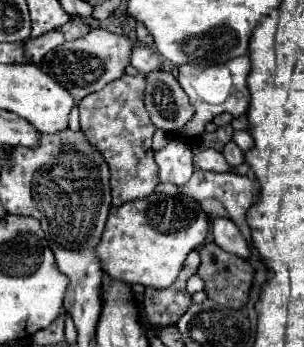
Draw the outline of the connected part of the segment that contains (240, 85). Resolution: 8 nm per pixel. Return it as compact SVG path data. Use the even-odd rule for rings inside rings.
M248 56L234 58L234 60L230 60L228 64L220 67L197 67L193 73L190 66L182 66L182 68L180 68L180 74L178 74L178 82L180 82L180 86L186 90L186 94L188 94L188 98L190 98L196 114L194 114L194 120L190 120L190 124L186 124L186 128L182 128L182 132L176 132L176 138L182 140L182 142L192 144L192 140L198 138L198 136L204 132L206 122L210 122L216 114L230 112L234 118L242 116L242 114L246 112L246 106L248 106L248 100L250 100L250 92L248 92L248 88L246 88L246 76L248 76L248 72L250 72L250 58L248 58Z

